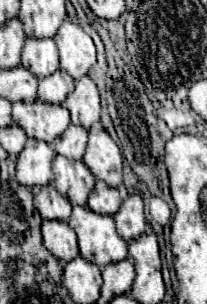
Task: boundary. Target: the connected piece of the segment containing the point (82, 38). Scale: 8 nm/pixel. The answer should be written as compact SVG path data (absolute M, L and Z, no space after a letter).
M64 21L54 37L60 51L60 67L78 81L96 63L96 47L92 37L76 23Z

